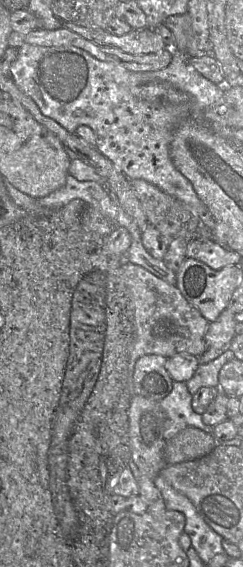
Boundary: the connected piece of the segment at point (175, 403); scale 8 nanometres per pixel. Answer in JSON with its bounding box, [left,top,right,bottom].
[159,381,213,441]

